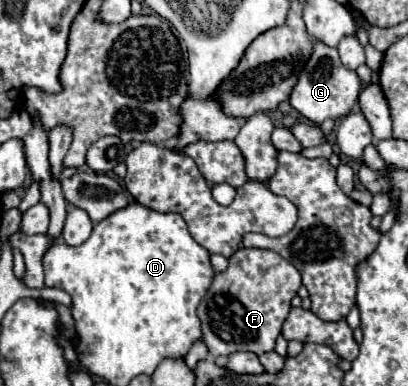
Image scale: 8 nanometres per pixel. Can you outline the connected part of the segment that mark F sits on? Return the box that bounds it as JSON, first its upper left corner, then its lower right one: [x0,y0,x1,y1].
[197,249,299,357]

